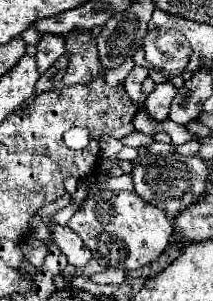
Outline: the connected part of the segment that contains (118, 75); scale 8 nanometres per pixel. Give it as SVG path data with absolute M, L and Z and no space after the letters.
M126 57L120 67L104 71L104 79L106 79L106 81L124 81L126 75L128 75L132 69L134 69L134 61L132 61L132 57Z

